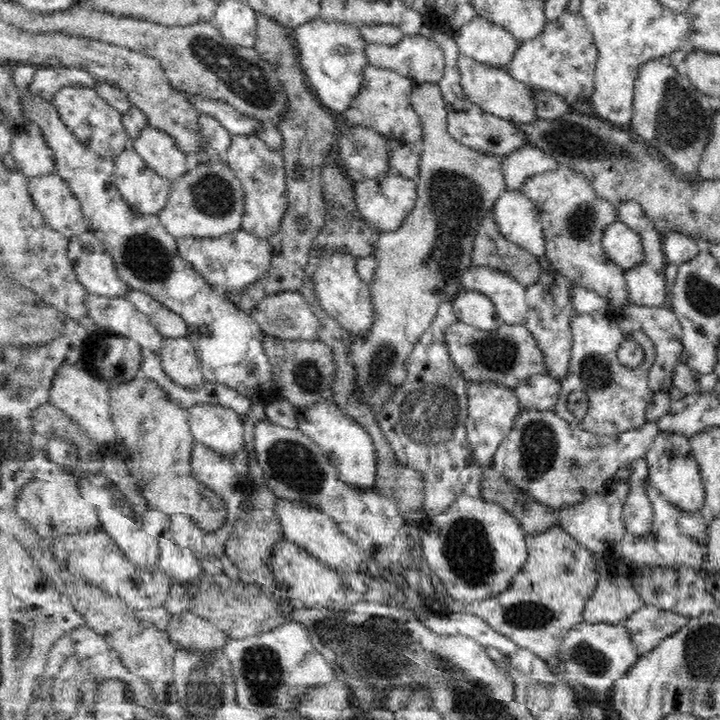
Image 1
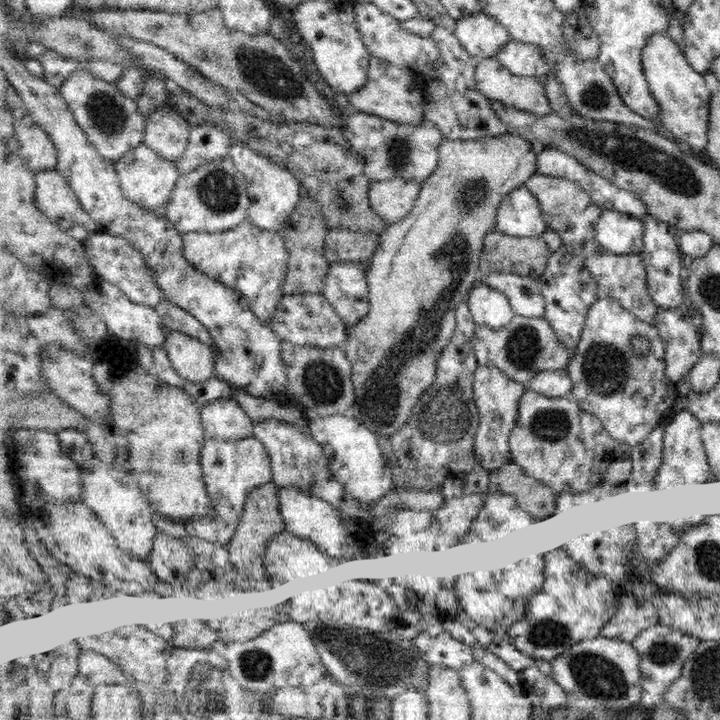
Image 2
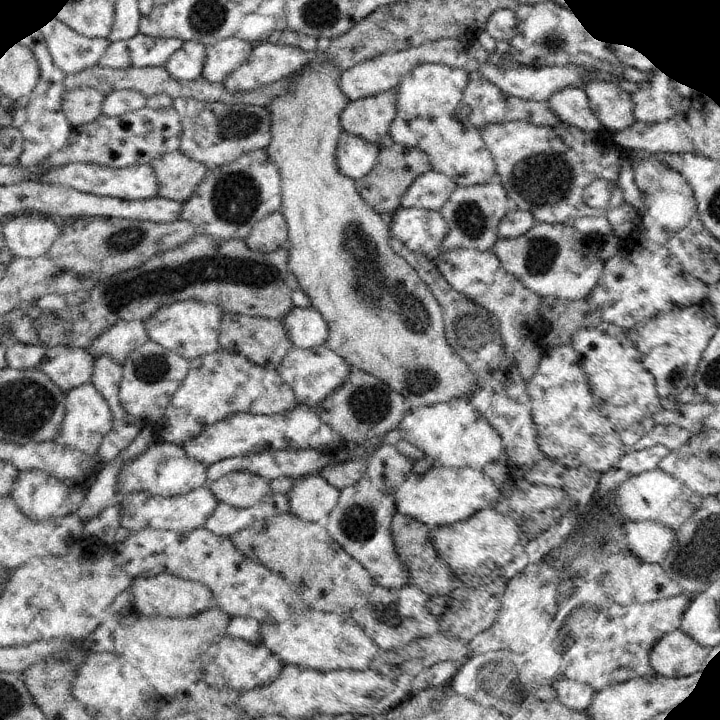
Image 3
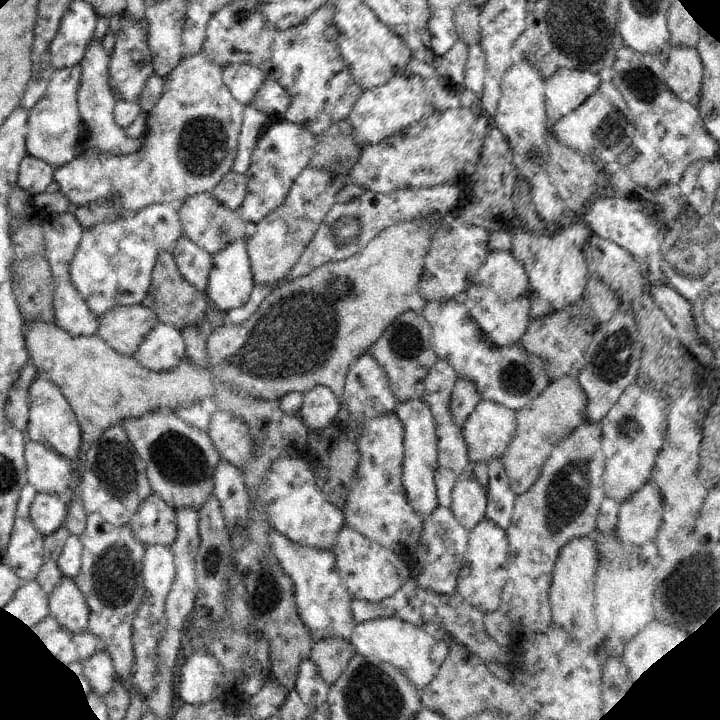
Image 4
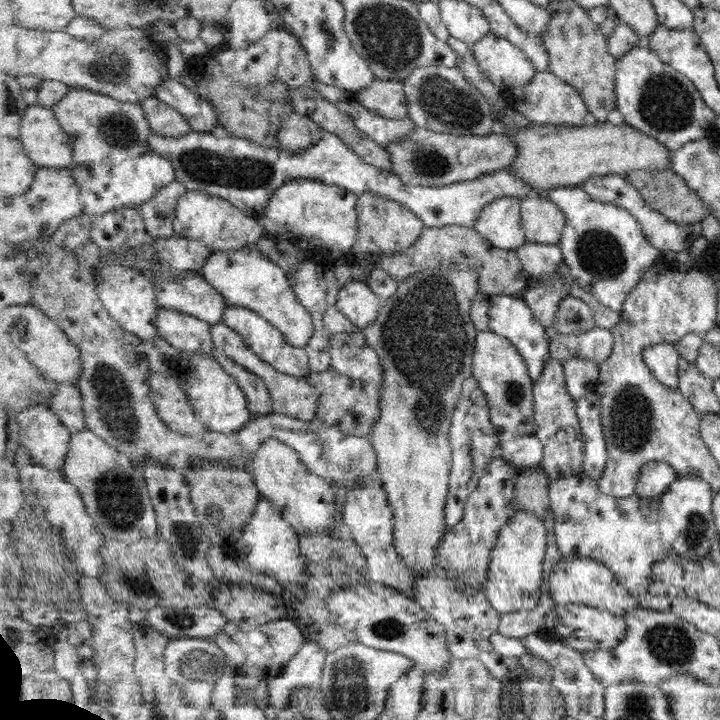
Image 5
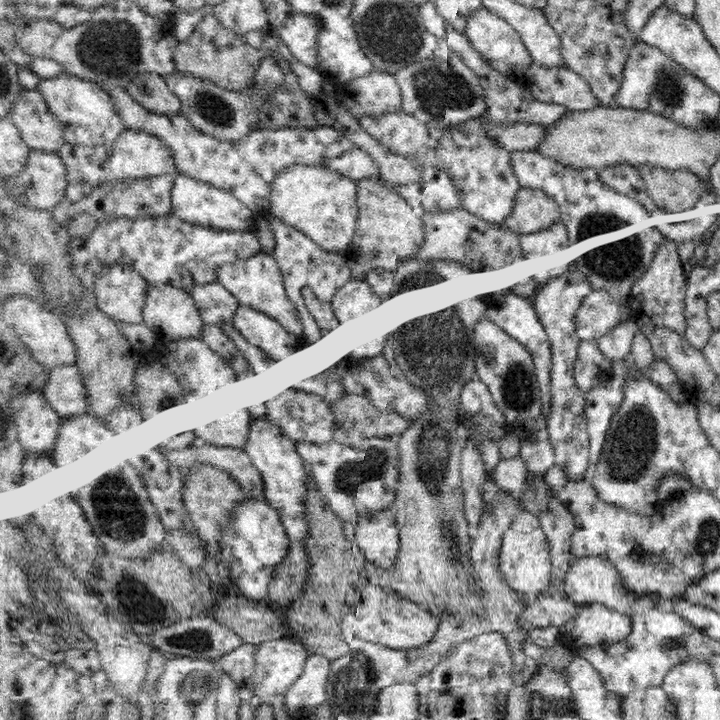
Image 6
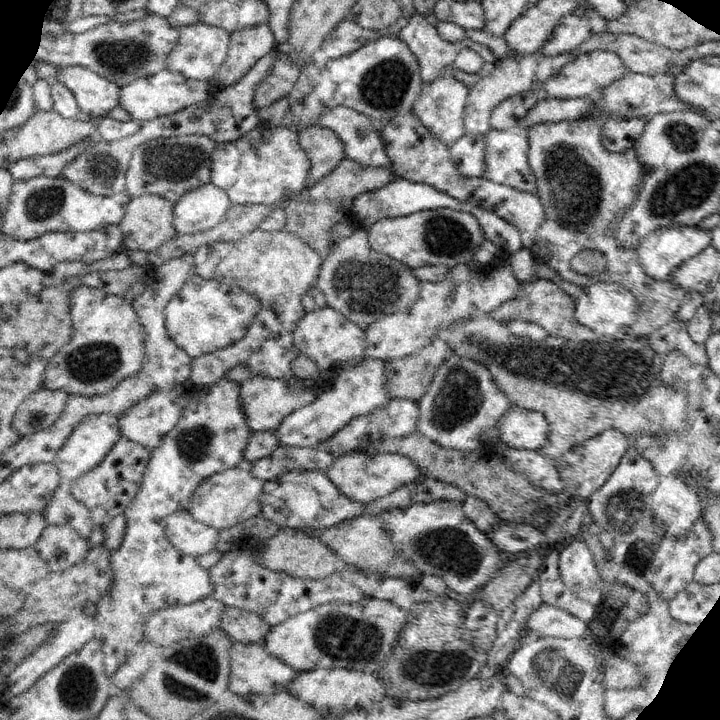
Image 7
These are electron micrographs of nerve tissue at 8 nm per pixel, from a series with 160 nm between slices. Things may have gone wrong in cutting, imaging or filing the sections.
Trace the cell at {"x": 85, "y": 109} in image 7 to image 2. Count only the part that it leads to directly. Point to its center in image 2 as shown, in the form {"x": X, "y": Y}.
{"x": 484, "y": 37}

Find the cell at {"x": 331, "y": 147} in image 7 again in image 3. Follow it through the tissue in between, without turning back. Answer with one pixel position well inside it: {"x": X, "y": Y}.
{"x": 373, "y": 117}

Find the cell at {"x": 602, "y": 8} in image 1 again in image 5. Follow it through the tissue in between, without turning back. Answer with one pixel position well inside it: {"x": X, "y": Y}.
{"x": 654, "y": 97}

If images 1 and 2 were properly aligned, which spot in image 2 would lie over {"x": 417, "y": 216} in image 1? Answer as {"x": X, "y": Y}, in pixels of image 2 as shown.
{"x": 422, "y": 210}

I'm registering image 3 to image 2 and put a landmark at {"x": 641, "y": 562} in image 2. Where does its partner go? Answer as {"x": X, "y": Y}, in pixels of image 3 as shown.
{"x": 681, "y": 264}

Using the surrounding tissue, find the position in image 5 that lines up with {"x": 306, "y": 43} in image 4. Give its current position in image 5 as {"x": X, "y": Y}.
{"x": 624, "y": 544}

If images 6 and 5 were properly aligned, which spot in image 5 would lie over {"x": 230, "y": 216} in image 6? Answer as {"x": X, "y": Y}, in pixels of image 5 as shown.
{"x": 236, "y": 224}

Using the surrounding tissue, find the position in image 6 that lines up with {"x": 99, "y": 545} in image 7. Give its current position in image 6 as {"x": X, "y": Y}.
{"x": 64, "y": 209}

